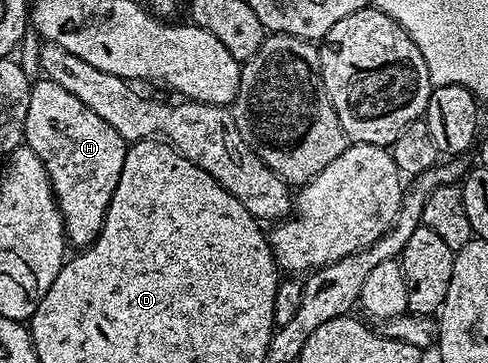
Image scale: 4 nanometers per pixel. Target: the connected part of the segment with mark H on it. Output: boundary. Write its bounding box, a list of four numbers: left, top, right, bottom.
[23,79,127,249]

